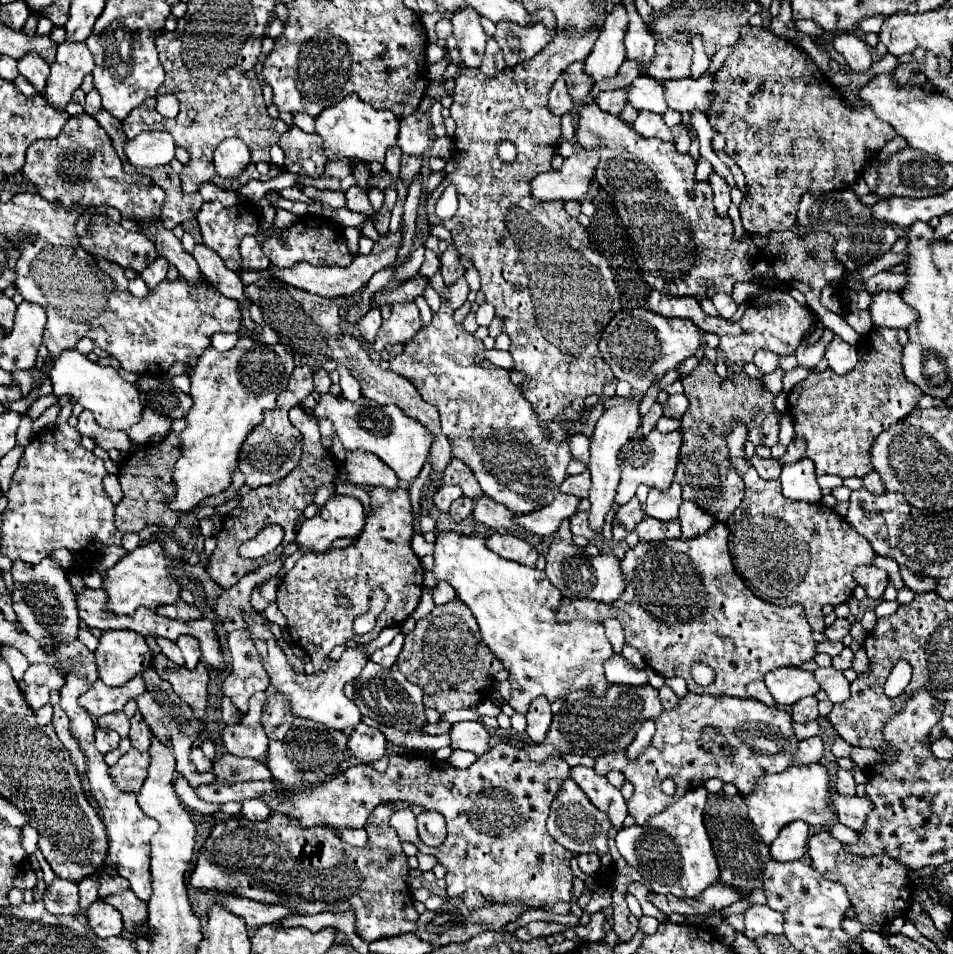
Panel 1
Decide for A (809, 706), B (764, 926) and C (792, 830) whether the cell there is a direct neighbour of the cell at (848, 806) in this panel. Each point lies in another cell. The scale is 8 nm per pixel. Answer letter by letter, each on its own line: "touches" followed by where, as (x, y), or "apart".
A: apart
B: apart
C: apart

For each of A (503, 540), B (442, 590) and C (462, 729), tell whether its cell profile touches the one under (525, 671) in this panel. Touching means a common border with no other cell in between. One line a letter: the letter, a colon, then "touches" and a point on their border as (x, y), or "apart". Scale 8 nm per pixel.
A: touches (504, 557)
B: touches (451, 585)
C: apart

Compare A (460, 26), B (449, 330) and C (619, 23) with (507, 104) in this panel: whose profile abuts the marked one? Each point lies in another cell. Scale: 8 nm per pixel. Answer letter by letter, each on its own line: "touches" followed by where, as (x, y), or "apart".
A: touches (469, 67)
B: touches (535, 410)
C: touches (594, 43)

